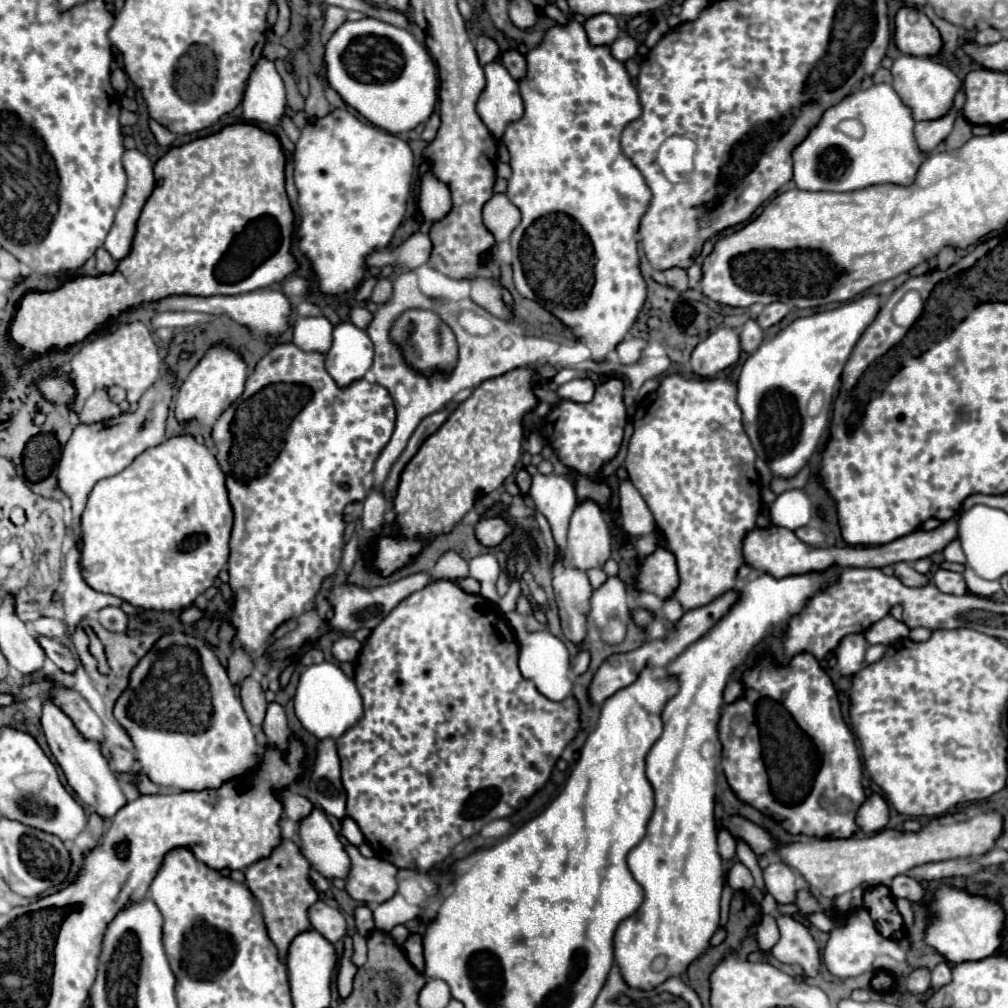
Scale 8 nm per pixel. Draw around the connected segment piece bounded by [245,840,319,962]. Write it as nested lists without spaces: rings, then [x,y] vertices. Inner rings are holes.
[[[283,840],[271,856],[257,860],[249,868],[245,868],[245,884],[261,908],[267,934],[275,944],[279,958],[285,962],[291,940],[297,936],[297,932],[311,930],[307,912],[309,906],[313,906],[319,900],[317,890],[309,882],[309,862],[299,854],[297,844],[293,844],[291,840]]]

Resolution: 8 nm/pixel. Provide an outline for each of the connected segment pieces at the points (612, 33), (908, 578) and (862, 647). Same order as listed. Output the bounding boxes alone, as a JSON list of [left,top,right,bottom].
[[585,14,619,46],[893,562,929,586],[835,634,867,676]]

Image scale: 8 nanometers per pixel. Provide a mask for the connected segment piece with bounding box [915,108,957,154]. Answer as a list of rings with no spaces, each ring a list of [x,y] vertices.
[[[951,108],[947,114],[943,114],[941,118],[935,118],[935,120],[921,120],[915,124],[915,138],[917,138],[917,144],[921,148],[921,152],[931,152],[933,148],[939,146],[939,142],[943,142],[951,128],[953,128],[953,122],[955,122],[955,108]]]

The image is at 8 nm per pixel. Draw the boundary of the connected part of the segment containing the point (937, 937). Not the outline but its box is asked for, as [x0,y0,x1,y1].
[927,886,1005,964]

